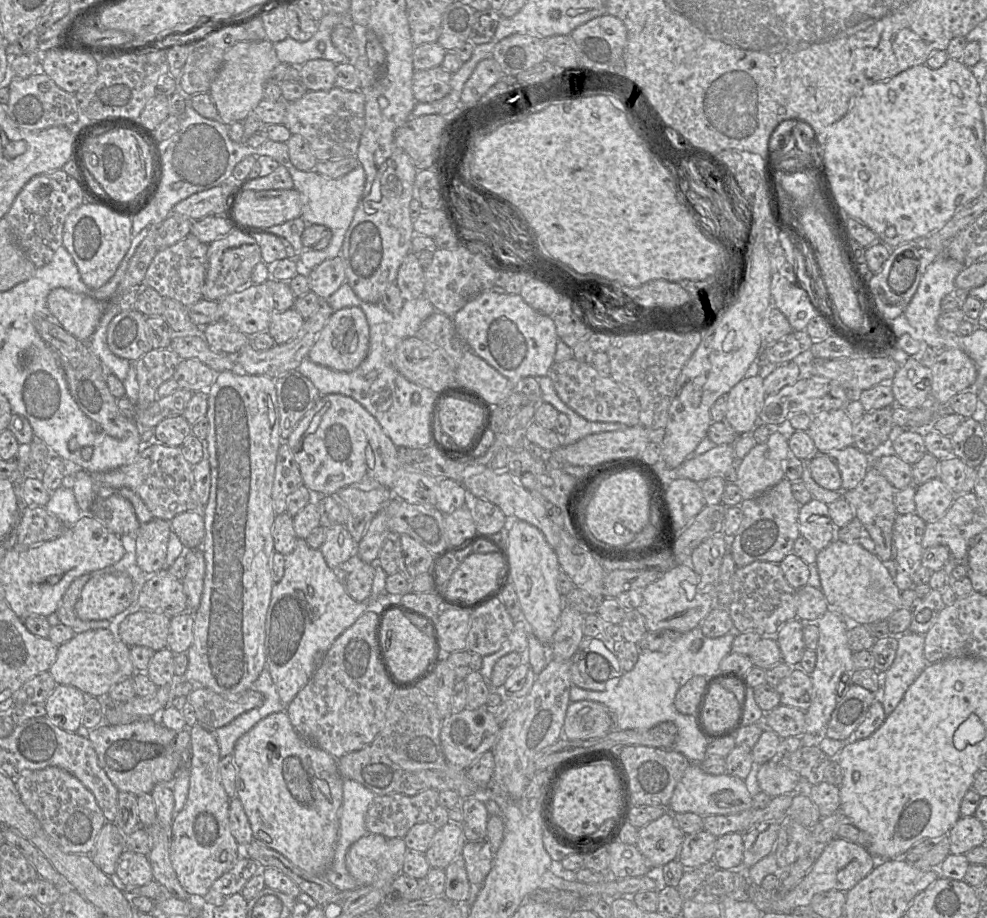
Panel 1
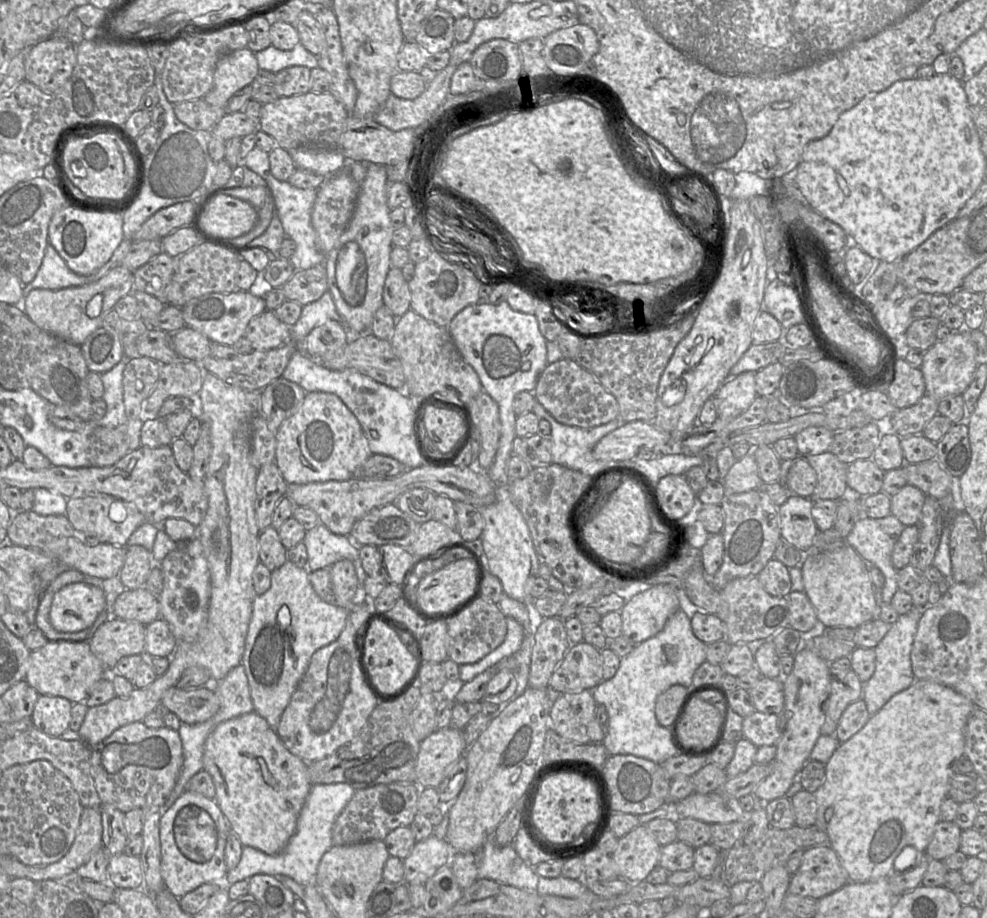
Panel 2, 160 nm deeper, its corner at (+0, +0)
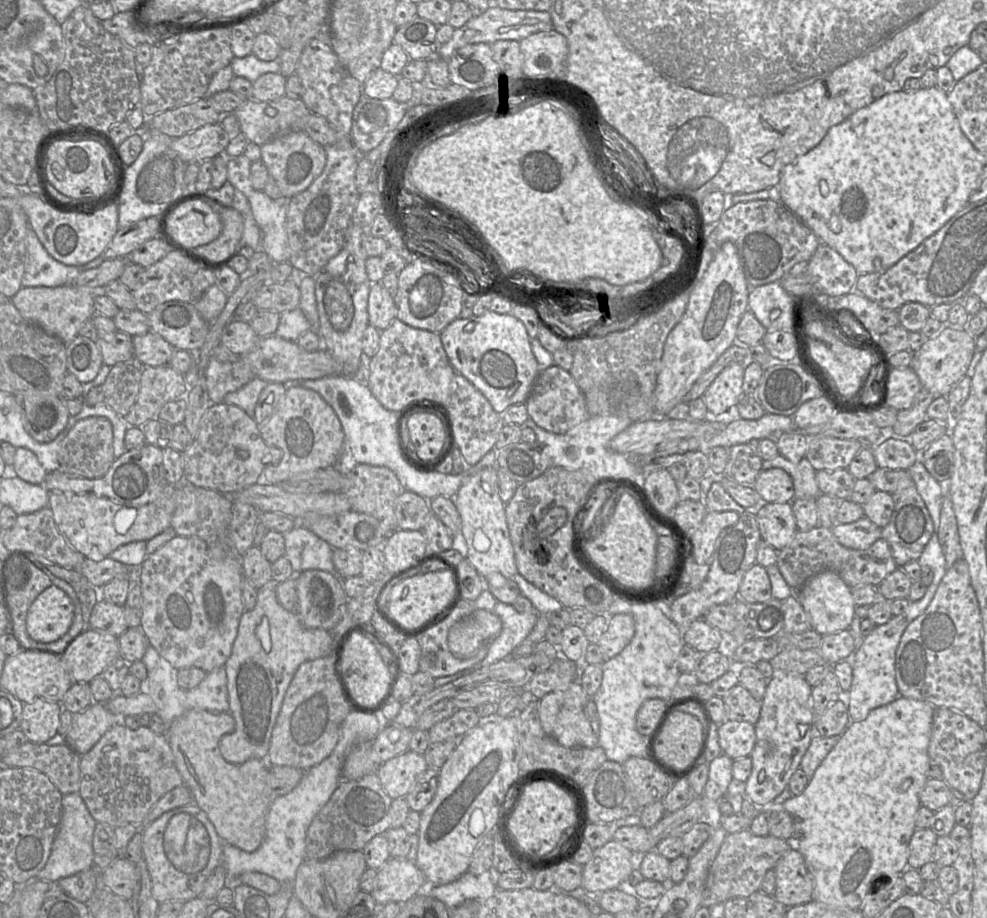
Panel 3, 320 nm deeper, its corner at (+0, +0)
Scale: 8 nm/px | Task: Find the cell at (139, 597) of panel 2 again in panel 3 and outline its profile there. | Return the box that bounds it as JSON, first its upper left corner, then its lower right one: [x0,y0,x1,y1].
[89,599,129,637]

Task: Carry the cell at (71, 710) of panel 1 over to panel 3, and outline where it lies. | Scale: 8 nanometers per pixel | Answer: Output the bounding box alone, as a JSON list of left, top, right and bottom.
[19,700,62,743]

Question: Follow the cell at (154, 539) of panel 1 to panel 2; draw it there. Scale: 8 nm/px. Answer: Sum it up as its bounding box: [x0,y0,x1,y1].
[118,545,153,590]

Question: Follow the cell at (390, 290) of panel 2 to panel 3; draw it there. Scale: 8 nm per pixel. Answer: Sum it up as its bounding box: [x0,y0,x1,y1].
[368,283,397,330]

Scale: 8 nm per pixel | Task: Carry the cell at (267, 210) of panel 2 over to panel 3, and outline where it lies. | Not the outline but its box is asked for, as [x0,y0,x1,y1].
[188,206,243,266]

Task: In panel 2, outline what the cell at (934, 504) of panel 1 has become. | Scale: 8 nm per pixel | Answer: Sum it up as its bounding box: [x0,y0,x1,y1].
[891,485,926,527]

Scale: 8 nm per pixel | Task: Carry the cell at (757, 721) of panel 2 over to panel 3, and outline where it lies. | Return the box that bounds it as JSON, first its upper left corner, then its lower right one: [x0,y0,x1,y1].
[718,721,756,760]

